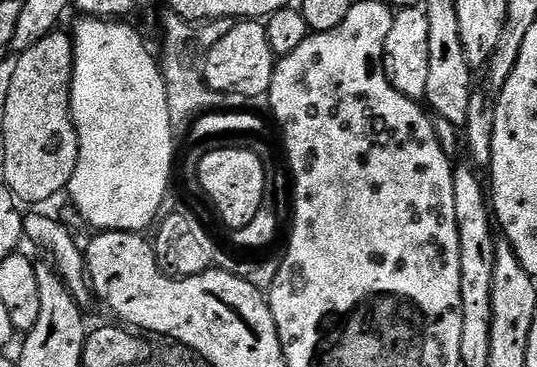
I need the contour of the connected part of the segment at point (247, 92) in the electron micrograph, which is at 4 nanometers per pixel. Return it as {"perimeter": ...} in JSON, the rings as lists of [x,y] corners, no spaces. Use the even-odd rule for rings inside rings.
{"perimeter":[[[242,20],[230,31],[219,37],[218,43],[212,49],[213,53],[204,64],[206,85],[219,95],[239,94],[242,98],[258,98],[267,93],[272,84],[272,76],[276,65],[276,56],[268,44],[266,27],[258,20]]]}

